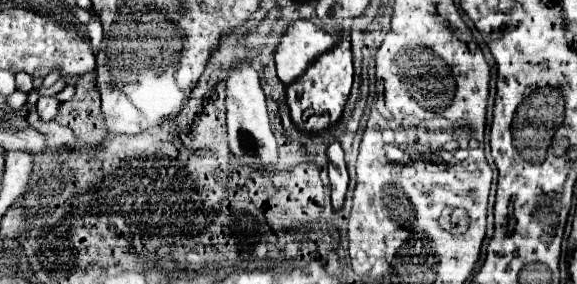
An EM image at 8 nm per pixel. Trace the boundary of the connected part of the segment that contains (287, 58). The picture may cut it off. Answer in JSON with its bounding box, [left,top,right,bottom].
[274,21,336,85]

